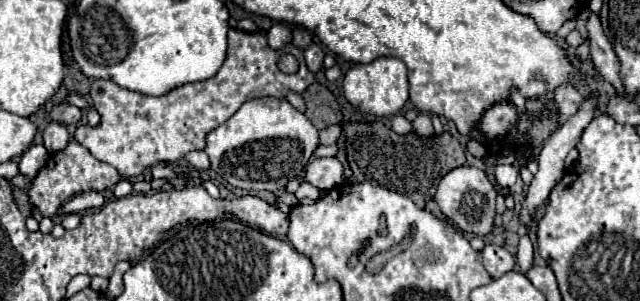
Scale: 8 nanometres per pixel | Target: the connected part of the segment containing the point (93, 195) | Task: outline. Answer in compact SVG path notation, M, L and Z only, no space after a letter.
M84 192L80 196L74 196L68 204L62 206L62 214L72 214L72 212L84 212L90 208L100 208L104 204L104 196L100 192Z

